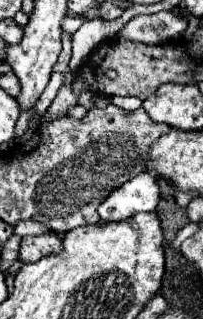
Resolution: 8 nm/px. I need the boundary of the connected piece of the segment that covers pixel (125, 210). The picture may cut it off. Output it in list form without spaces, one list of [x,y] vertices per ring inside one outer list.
[[[142,173],[118,187],[102,207],[98,207],[98,213],[102,221],[122,221],[140,211],[154,211],[158,203],[160,191],[156,179],[150,173]]]

